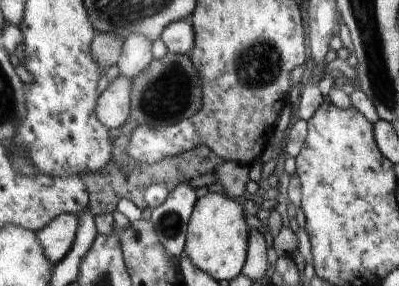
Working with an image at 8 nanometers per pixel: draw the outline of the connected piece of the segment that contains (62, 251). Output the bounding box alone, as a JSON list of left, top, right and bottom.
[35,214,78,267]

